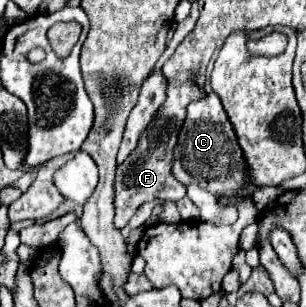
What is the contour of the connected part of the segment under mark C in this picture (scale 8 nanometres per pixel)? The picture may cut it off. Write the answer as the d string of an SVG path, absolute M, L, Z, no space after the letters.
M207 94L207 98L189 104L187 120L183 124L183 132L179 136L179 144L175 146L173 160L173 176L181 184L197 184L199 188L219 196L229 190L237 190L247 180L247 166L243 164L243 154L235 138L235 130L221 106L217 94Z

